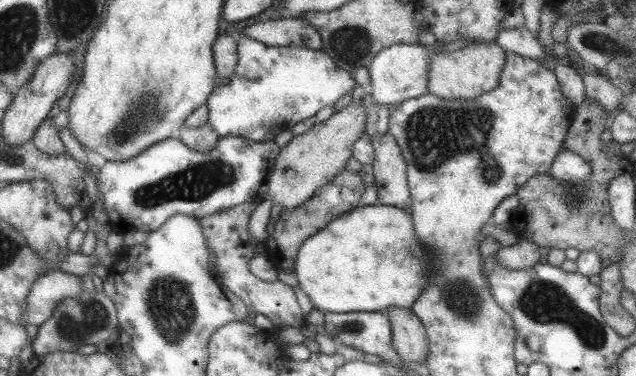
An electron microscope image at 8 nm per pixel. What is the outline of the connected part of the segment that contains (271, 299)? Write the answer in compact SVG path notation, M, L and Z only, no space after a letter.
M257 200L245 202L233 208L220 210L217 214L197 218L208 246L209 262L217 269L213 277L221 286L235 294L249 312L252 314L258 312L266 316L274 324L274 330L280 330L285 326L300 328L306 322L295 301L292 286L281 282L278 278L274 281L261 280L249 272L249 260L261 250L261 244L247 233L249 214L257 203Z

